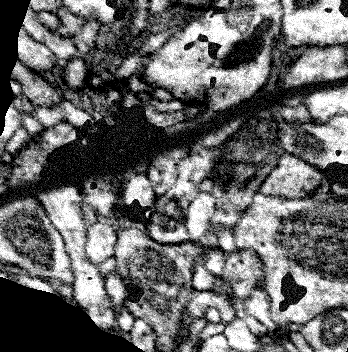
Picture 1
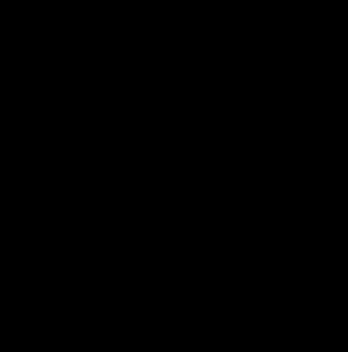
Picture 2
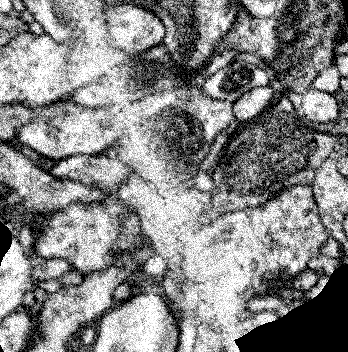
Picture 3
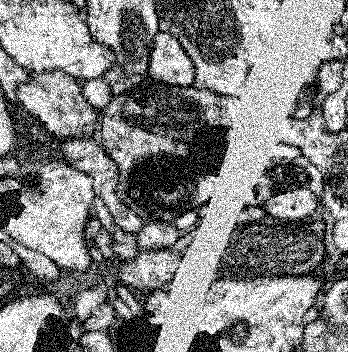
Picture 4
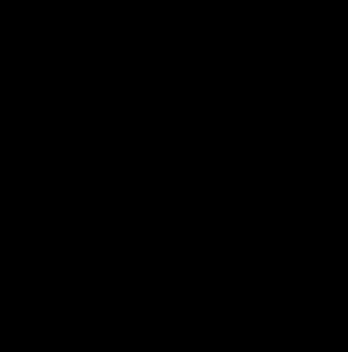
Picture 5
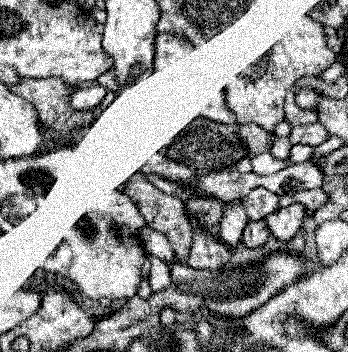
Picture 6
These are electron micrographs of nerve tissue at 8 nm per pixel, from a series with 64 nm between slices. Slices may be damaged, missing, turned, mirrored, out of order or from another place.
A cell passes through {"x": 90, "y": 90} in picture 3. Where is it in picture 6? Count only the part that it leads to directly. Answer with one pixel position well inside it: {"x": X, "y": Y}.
{"x": 83, "y": 99}

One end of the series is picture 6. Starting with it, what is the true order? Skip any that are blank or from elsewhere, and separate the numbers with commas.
6, 1, 4, 3

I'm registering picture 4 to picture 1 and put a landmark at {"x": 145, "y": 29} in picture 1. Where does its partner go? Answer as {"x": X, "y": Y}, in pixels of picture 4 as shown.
{"x": 34, "y": 276}

